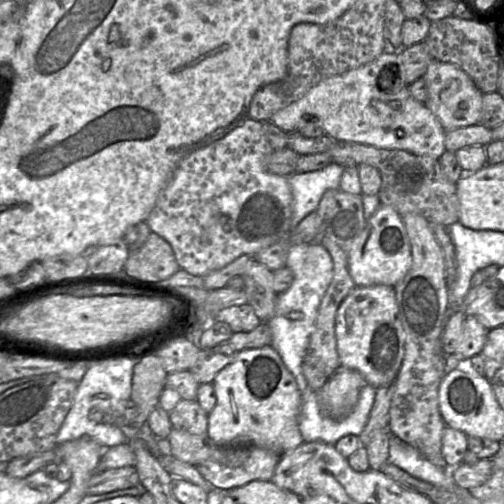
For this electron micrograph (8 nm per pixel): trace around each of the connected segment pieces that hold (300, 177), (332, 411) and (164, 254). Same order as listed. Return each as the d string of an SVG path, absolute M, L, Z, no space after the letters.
M331 163L311 172L294 173L288 178L293 196L290 231L311 212L316 211L323 194L329 189L339 189L344 166Z
M340 367L318 392L322 412L335 420L346 418L357 404L361 389L366 385L359 372Z
M154 232L140 248L129 253L124 265L130 277L151 283L163 281L179 270L171 245Z

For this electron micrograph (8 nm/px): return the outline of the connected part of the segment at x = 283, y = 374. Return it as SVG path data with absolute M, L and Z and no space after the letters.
M272 346L237 352L234 360L214 378L216 406L208 414L208 437L218 447L249 445L283 456L304 443L298 427L301 395L293 375Z

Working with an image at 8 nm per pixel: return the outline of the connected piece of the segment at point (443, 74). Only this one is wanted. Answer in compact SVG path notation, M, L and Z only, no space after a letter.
M433 59L423 78L427 84L427 99L424 104L446 131L481 124L483 93L460 67Z

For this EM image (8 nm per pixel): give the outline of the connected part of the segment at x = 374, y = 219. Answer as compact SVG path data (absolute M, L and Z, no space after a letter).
M380 204L351 250L348 265L355 287L395 287L405 277L412 266L411 245L401 215L394 208Z

